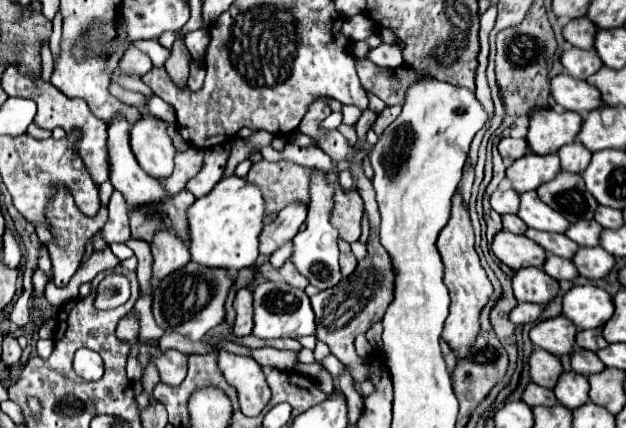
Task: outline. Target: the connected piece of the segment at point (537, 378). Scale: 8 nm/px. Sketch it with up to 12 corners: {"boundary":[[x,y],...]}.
{"boundary":[[542,348],[530,354],[532,382],[554,388],[562,364]]}

